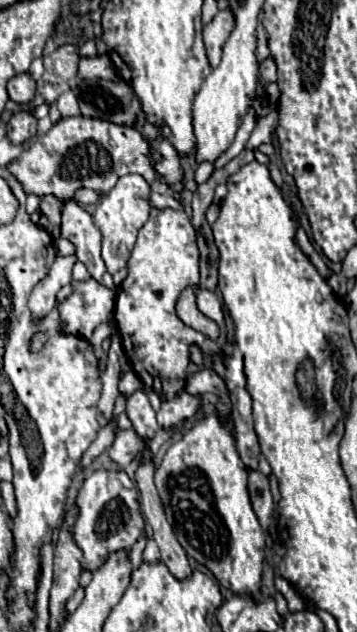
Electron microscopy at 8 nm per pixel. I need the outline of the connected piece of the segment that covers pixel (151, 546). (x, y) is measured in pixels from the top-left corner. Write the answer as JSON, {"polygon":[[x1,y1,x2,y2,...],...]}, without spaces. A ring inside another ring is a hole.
{"polygon":[[148,539,148,543,146,543,146,549,144,549,144,553,142,553,142,561,144,561,144,563,160,563,158,545,156,545,152,539]]}

